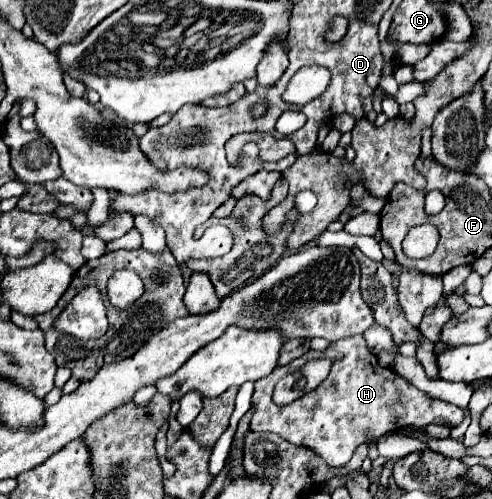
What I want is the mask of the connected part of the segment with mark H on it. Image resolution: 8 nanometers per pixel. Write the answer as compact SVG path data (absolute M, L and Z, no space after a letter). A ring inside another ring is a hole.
M351 336L333 342L325 352L309 350L301 358L285 366L277 366L267 378L255 382L251 404L255 406L251 430L275 432L295 446L313 448L329 466L347 464L355 448L367 438L379 438L381 434L397 432L401 428L421 428L439 418L451 426L459 426L463 420L463 410L455 404L435 400L403 380L391 368L379 366L377 356L367 350L363 336ZM315 358L327 358L333 362L329 376L315 390L303 394L291 404L277 406L271 400L277 380L289 374L297 374L309 360Z

